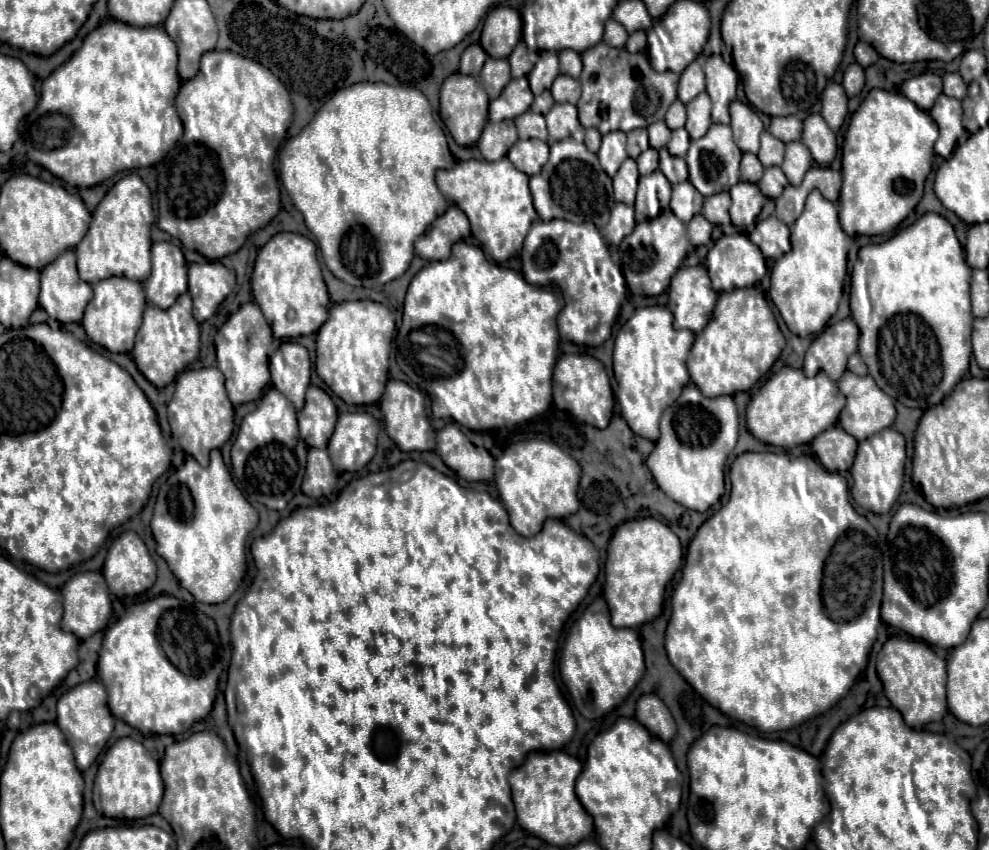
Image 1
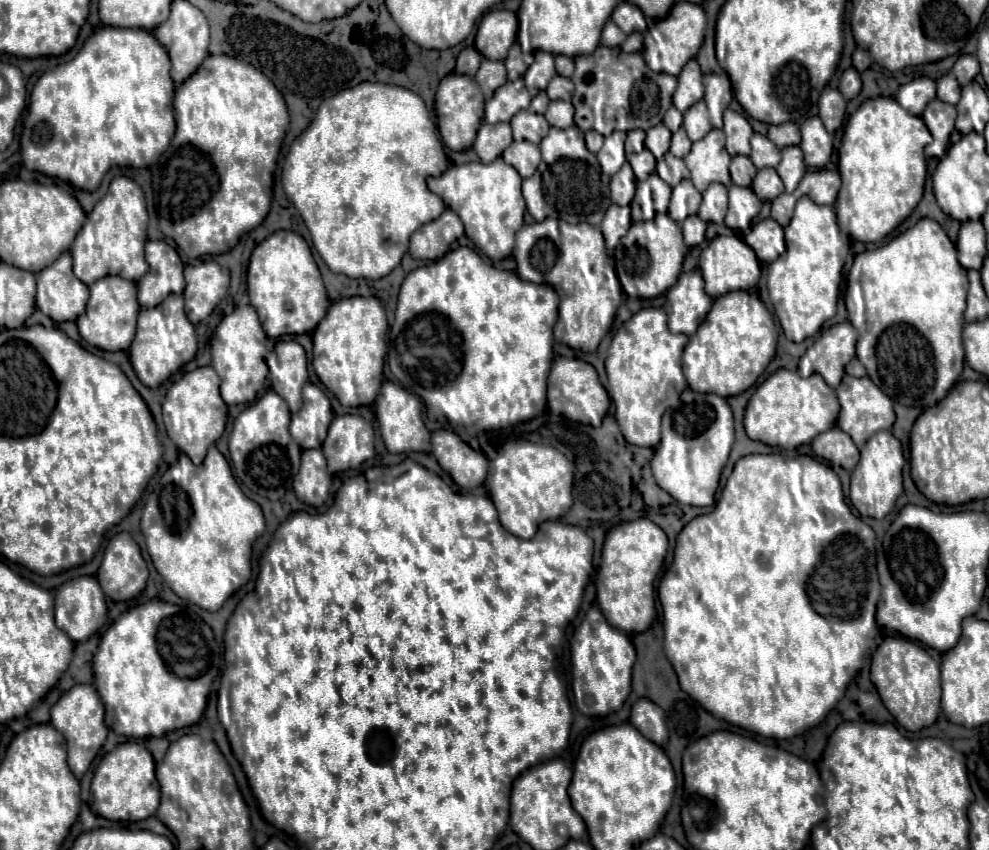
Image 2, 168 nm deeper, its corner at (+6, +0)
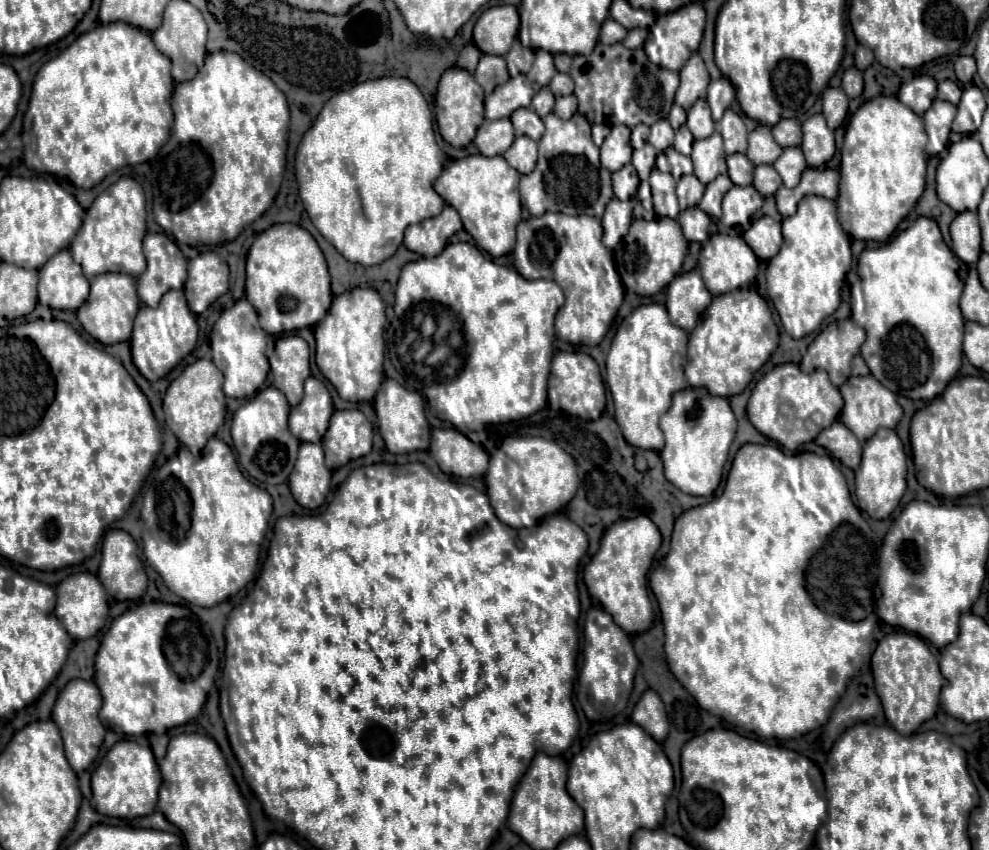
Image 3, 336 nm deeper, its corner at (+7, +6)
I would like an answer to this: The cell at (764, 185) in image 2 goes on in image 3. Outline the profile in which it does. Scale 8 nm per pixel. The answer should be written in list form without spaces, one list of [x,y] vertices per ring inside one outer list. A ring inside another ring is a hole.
[[[757,165],[755,167],[755,177],[753,177],[753,187],[763,195],[773,195],[781,187],[781,177],[771,165]]]

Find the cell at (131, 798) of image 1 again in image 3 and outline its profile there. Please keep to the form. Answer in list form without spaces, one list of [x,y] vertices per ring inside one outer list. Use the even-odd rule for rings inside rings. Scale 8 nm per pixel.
[[[123,739],[115,743],[107,755],[101,759],[99,767],[91,777],[91,806],[103,815],[133,819],[151,815],[157,805],[157,791],[161,785],[161,773],[153,751],[149,747],[141,747],[135,741]]]

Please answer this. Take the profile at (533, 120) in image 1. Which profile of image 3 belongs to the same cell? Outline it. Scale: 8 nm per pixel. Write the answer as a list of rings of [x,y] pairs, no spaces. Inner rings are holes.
[[[517,109],[511,115],[511,121],[515,127],[515,135],[527,135],[527,137],[539,141],[541,135],[545,133],[545,125],[533,109]]]

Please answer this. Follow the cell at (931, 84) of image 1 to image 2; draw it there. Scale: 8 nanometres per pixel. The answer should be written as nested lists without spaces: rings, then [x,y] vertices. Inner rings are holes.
[[[918,77],[898,89],[896,101],[912,115],[922,115],[926,103],[936,97],[936,83],[928,77]]]

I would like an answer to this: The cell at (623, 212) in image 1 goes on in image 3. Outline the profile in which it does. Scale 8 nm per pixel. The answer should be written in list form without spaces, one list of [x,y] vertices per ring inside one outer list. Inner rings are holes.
[[[613,197],[605,209],[605,215],[601,219],[603,225],[603,245],[607,249],[613,249],[621,237],[625,237],[625,233],[629,231],[631,225],[631,211],[633,211],[633,203],[631,201],[619,201],[617,197]]]

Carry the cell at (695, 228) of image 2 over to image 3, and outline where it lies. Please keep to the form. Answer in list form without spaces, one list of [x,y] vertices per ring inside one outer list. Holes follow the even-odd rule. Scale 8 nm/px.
[[[689,207],[685,211],[679,213],[677,217],[683,235],[687,241],[697,241],[697,243],[705,243],[709,239],[709,215],[701,213],[699,207]]]

